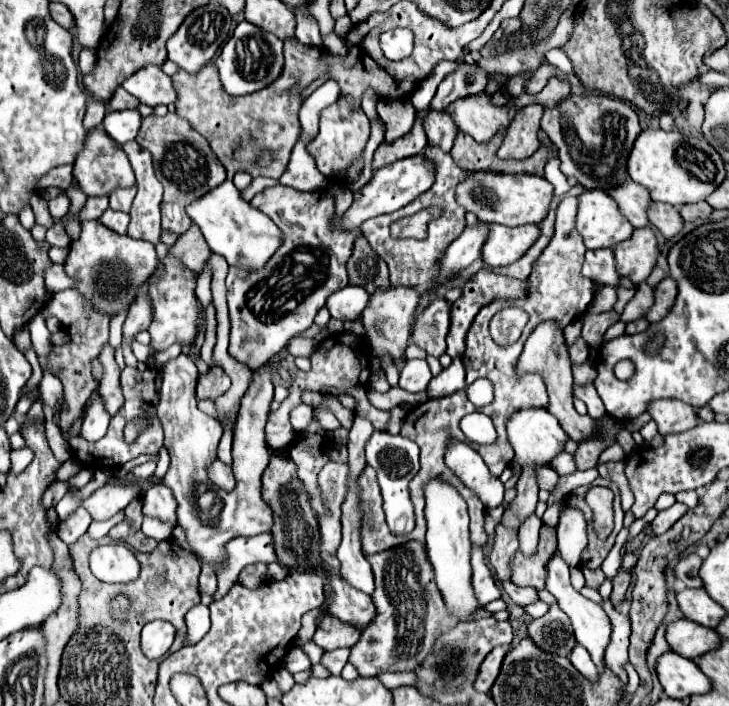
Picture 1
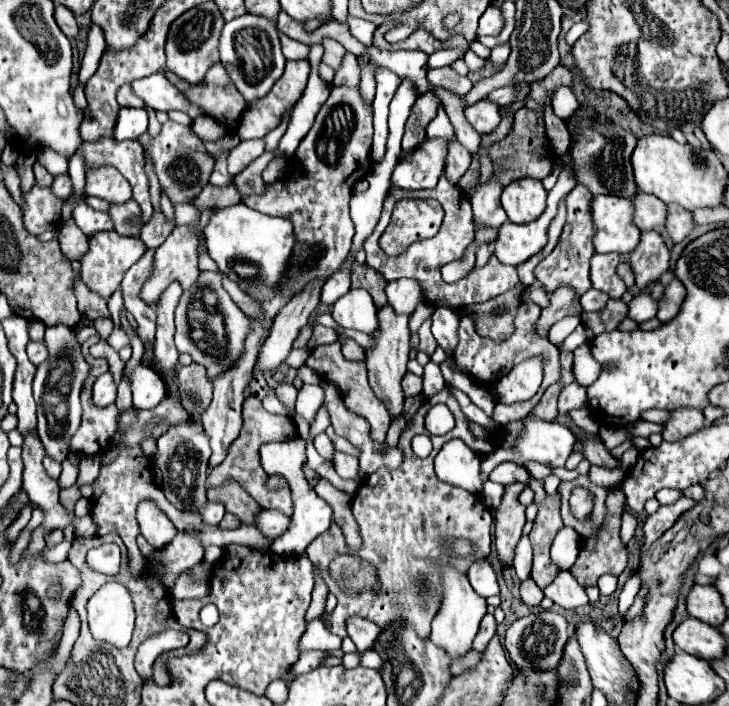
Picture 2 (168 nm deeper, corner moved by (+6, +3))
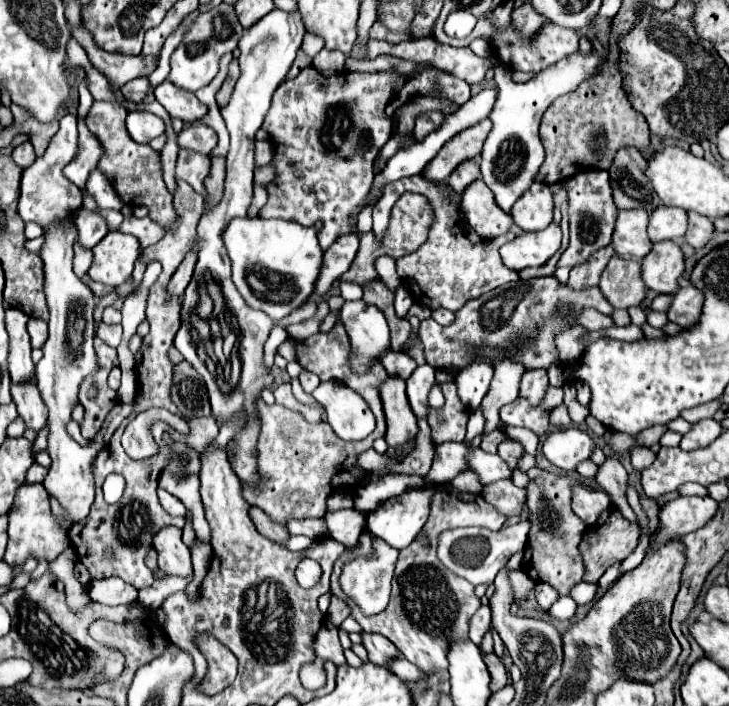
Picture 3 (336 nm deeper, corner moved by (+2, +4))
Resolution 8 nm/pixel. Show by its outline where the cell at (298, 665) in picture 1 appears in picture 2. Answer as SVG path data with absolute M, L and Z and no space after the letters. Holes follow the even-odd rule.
M320 618L308 622L308 630L300 640L300 652L304 650L338 650L342 640L326 630Z

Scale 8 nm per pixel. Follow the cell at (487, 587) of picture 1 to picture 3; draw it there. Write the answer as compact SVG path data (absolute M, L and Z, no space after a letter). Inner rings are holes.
M524 519L512 527L504 527L500 531L488 531L482 527L464 527L464 529L448 529L438 537L438 559L456 575L464 577L472 585L492 585L500 567L526 545L526 537L530 531L530 519Z

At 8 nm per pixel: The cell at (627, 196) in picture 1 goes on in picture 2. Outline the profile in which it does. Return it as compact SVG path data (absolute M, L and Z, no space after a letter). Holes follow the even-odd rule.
M638 192L638 196L634 196L632 202L634 202L634 222L642 232L664 230L666 204L662 200L658 200L656 196Z

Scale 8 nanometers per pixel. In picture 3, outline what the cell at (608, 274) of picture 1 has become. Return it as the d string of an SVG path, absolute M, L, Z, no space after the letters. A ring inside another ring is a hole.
M614 255L602 271L600 291L616 309L640 305L646 295L646 287L640 279L640 261Z

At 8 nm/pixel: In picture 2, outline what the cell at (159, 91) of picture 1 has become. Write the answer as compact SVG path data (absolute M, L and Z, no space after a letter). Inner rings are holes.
M162 72L150 74L142 80L134 80L132 88L144 100L144 104L152 106L154 110L162 110L162 112L180 110L186 112L190 118L204 116L202 108L188 102L188 98L174 84L170 84L170 80Z

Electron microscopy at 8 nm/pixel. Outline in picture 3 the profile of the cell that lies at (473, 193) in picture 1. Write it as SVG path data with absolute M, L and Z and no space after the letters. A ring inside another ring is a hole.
M532 183L532 187L514 203L510 215L524 231L538 231L552 223L554 201L546 183Z

